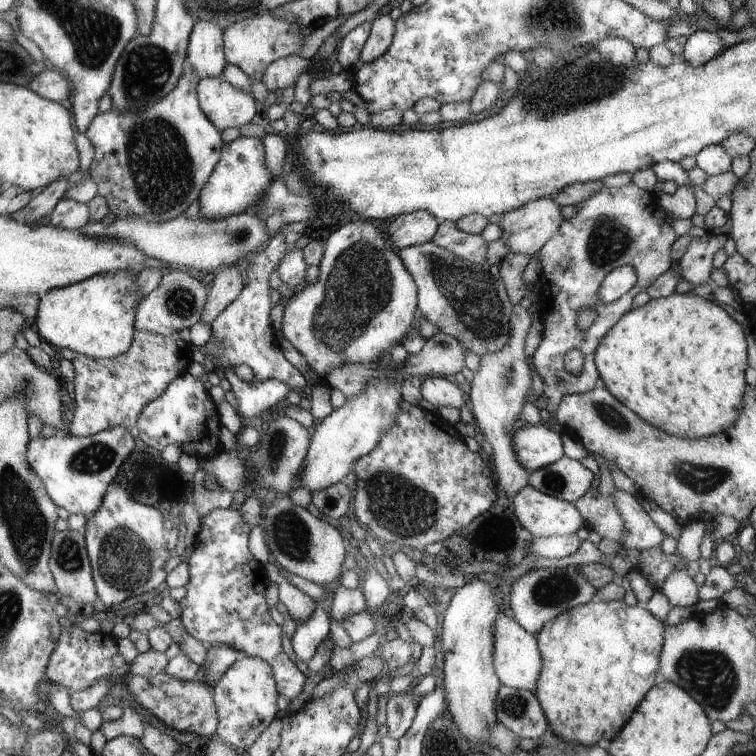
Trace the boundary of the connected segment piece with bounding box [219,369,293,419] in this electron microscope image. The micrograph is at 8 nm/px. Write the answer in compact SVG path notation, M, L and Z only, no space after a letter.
M234 369L219 373L230 381L231 391L236 395L236 411L242 419L259 418L264 412L274 409L293 389L284 382L268 380L265 382L243 382L235 375Z

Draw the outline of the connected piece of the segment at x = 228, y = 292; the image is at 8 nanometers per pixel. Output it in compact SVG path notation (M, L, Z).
M234 265L218 270L214 275L209 276L211 284L211 295L208 296L208 303L204 308L202 322L212 323L238 296L243 290L244 277Z

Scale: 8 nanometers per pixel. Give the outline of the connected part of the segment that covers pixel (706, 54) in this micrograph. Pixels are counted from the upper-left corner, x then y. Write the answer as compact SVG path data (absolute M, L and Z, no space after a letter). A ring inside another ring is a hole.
M694 29L684 46L681 59L692 65L701 66L718 57L727 47L717 33Z

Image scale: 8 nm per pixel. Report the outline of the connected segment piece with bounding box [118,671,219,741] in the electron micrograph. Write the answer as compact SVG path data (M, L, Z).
M163 671L154 677L128 674L124 678L118 678L118 681L122 682L124 679L126 688L132 692L137 702L166 726L181 733L201 737L203 741L210 736L215 736L219 719L215 706L214 687L202 680L202 676L196 681L184 681Z

